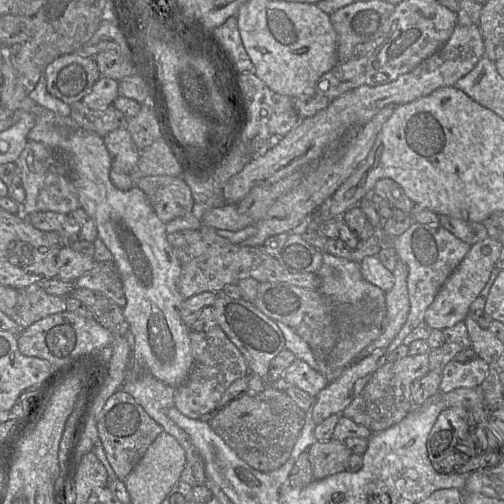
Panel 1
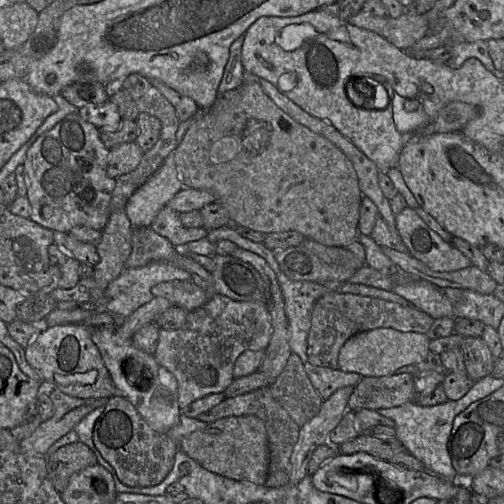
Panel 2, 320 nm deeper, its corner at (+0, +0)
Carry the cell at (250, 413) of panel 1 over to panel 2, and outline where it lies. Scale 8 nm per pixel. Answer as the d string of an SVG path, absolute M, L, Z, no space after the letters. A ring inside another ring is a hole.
M270 386L261 387L255 391L232 398L226 398L219 405L198 415L196 419L205 423L212 423L226 417L245 415L257 416L264 422L266 427L269 447L269 465L265 485L270 488L278 488L287 485L291 472L290 458L299 437L300 427L273 398Z

